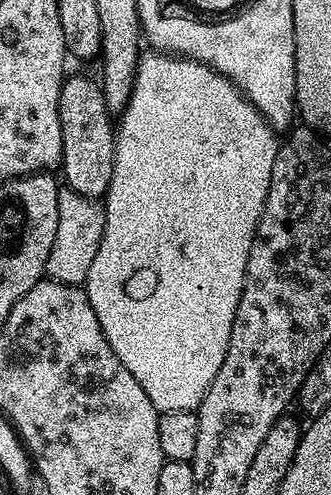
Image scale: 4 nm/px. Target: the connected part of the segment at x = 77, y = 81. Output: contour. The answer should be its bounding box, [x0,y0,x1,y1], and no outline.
[59,74,117,200]

